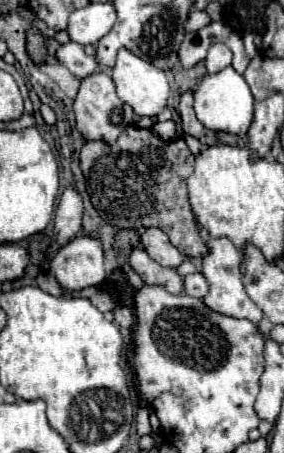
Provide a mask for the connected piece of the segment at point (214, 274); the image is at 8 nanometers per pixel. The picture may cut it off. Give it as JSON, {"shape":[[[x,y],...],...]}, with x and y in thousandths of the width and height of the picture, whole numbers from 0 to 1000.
{"shape":[[[708,503],[708,525],[729,534],[736,543],[736,561],[715,565],[715,609],[729,614],[736,623],[736,645],[729,653],[715,658],[715,667],[750,684],[750,689],[771,689],[771,693],[799,693],[799,698],[820,698],[820,702],[870,702],[884,706],[905,724],[926,706],[926,689],[919,680],[870,653],[863,645],[863,631],[849,623],[849,556],[799,530],[799,525],[736,525],[736,517]]]}

